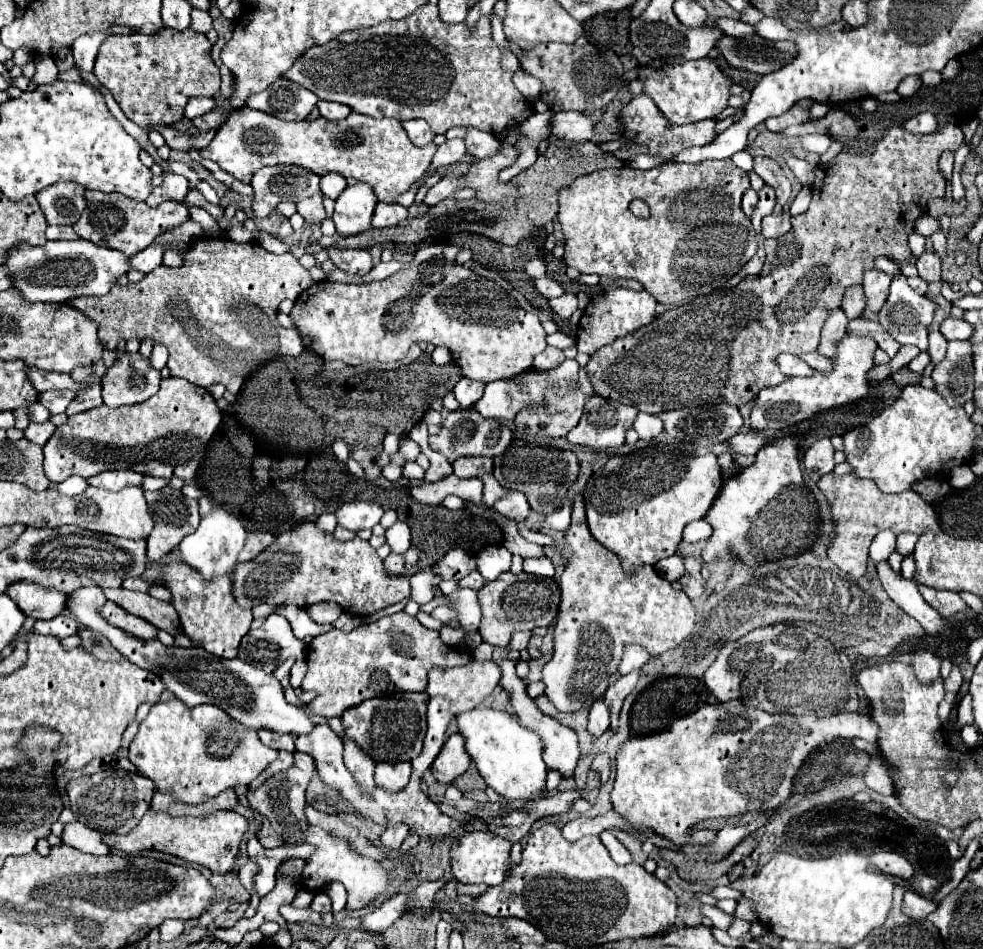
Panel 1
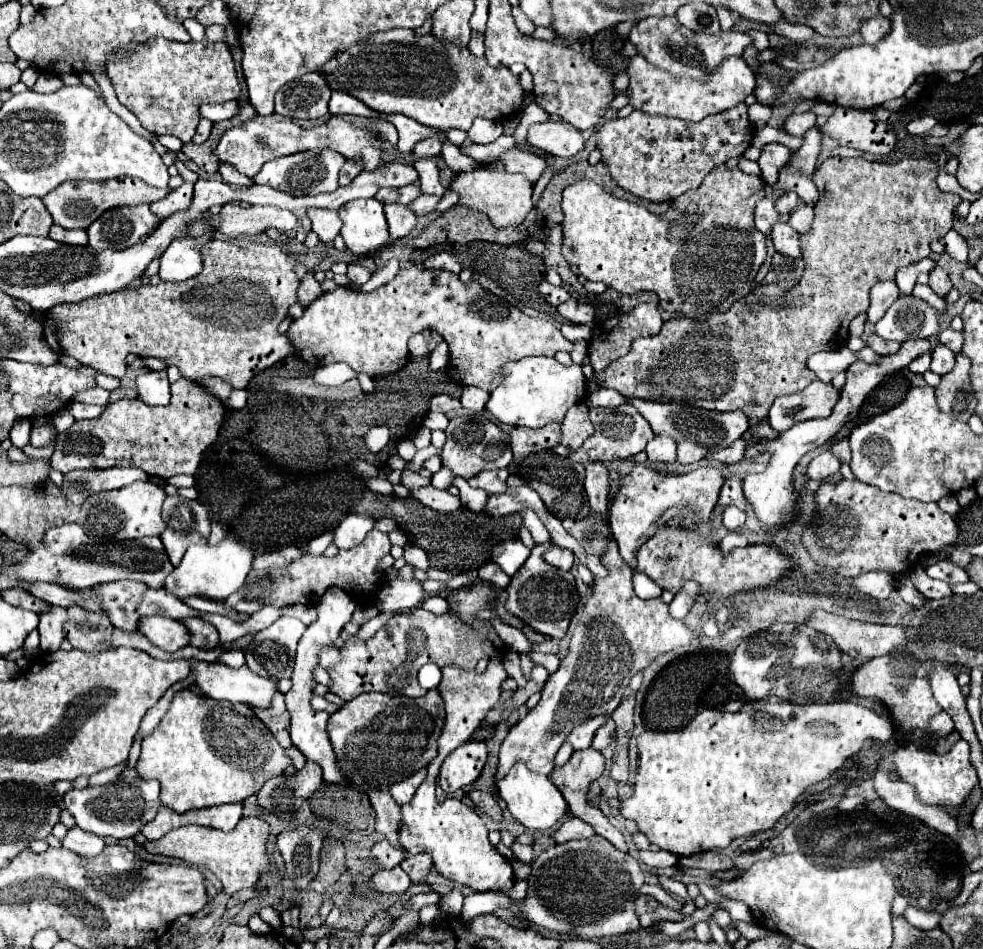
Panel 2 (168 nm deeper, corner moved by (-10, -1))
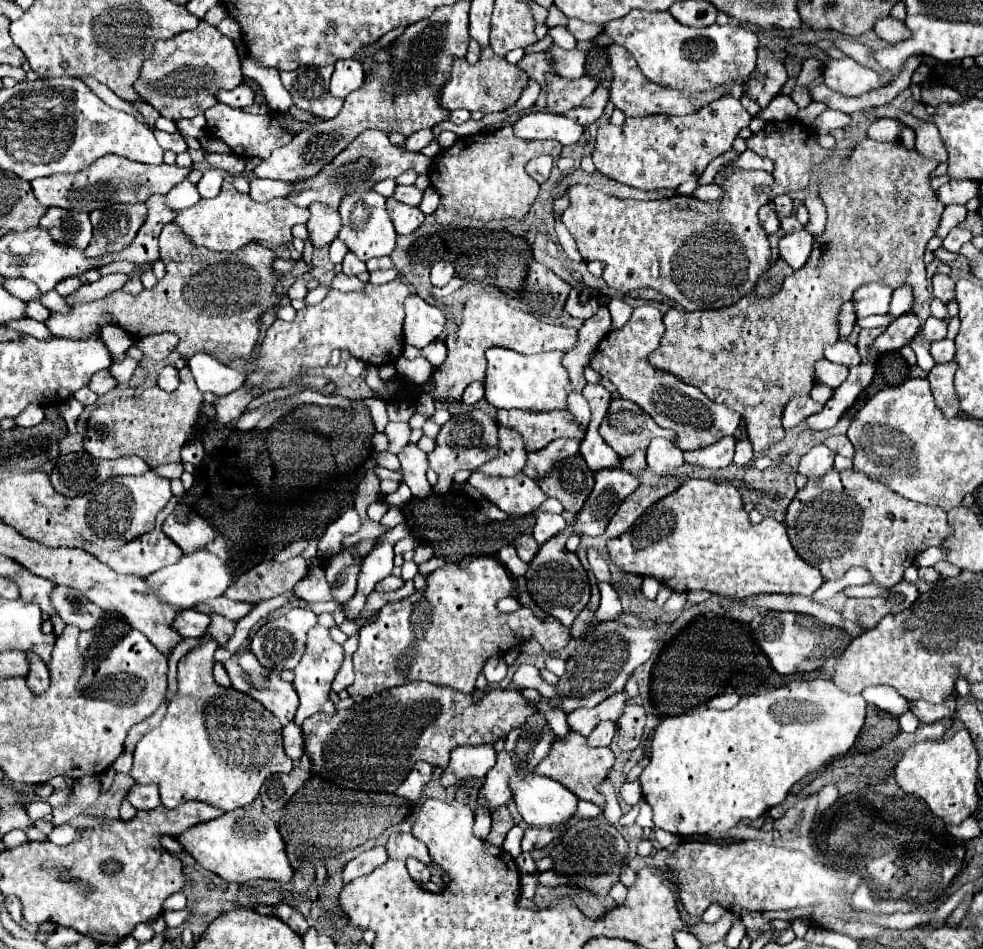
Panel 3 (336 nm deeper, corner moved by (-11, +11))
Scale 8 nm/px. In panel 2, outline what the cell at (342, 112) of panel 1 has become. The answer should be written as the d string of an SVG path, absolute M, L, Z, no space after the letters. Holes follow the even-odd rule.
M335 90L331 94L331 100L329 100L329 110L331 114L357 114L357 116L381 116L379 112L367 108L361 100L353 98L351 94L347 92L339 92Z

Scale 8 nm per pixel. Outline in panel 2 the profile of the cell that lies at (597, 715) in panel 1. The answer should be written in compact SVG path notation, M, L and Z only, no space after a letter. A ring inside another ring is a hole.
M607 720L607 724L597 730L597 734L593 738L593 748L595 750L603 750L613 742L613 738L615 738L615 722Z

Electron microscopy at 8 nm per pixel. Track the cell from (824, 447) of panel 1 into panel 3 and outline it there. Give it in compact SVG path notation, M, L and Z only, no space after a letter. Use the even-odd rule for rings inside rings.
M818 444L818 446L814 446L808 454L804 454L802 456L802 460L800 460L800 466L798 466L798 472L800 474L804 474L804 476L824 476L828 470L832 470L832 466L834 466L834 452L828 448L828 446L824 446L824 444Z

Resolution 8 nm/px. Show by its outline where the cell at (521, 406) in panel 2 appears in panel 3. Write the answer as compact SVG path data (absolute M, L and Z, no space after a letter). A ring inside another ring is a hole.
M490 348L486 352L488 370L486 370L486 400L504 410L528 410L528 412L548 412L548 410L566 410L566 396L572 390L568 380L568 370L562 366L564 352L540 352L532 356L518 354L506 348Z

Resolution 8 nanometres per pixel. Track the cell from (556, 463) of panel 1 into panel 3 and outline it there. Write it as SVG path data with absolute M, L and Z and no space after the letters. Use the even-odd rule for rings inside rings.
M572 456L556 462L552 474L538 480L538 486L562 502L570 512L578 512L594 488L594 474L588 470L582 456Z

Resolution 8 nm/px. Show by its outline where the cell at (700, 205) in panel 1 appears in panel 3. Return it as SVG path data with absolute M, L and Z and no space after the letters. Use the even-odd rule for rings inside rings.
M730 162L720 168L728 172L720 184L724 196L714 202L702 202L688 196L672 196L664 200L640 202L622 200L612 194L600 192L586 184L574 184L568 188L570 206L560 216L560 222L568 228L576 240L578 252L586 262L604 262L604 282L620 294L628 294L636 288L654 288L680 304L684 310L708 310L726 308L750 294L756 280L766 272L770 260L770 244L764 230L760 230L758 208L770 202L770 196L762 188L770 188L774 178L762 170L730 170Z

